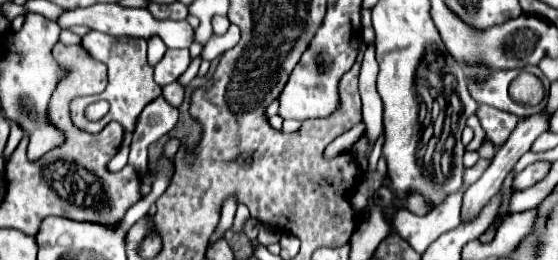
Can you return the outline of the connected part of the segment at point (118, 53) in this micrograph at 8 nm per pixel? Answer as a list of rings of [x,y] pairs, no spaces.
[[[90,31],[82,37],[82,49],[94,57],[96,61],[102,61],[108,67],[108,87],[104,93],[100,93],[96,99],[106,99],[110,103],[110,113],[104,115],[100,121],[90,123],[84,117],[84,107],[88,105],[88,97],[76,97],[70,103],[70,115],[72,115],[72,123],[86,131],[86,133],[100,133],[104,129],[106,123],[110,121],[118,121],[124,131],[132,131],[136,127],[136,117],[140,115],[140,111],[154,101],[156,97],[162,95],[162,87],[154,81],[150,65],[146,61],[146,39],[138,39],[138,37],[128,37],[128,39],[114,39],[110,41],[110,35],[102,35],[98,31]]]

